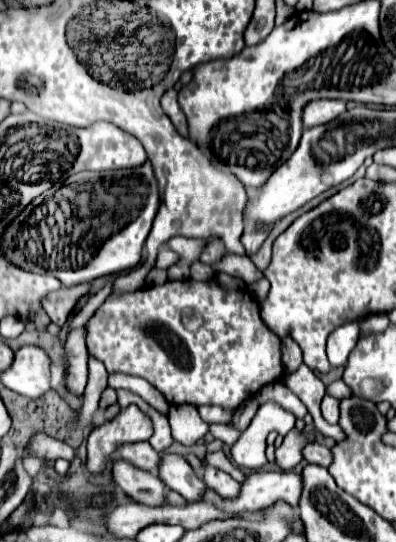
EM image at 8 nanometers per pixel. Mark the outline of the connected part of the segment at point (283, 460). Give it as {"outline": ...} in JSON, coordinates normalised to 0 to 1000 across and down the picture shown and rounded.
{"outline":[[[742,790],[737,797],[727,797],[717,804],[717,815],[707,819],[707,827],[697,827],[697,856],[712,867],[747,863],[768,849],[763,845],[763,827],[773,819],[788,819],[788,815],[798,815],[798,801]]]}

